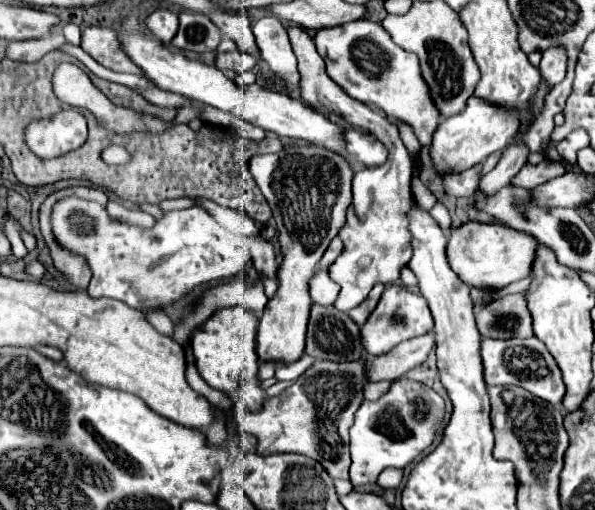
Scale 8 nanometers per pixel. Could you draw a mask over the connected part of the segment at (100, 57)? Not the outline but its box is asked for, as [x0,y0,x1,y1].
[81,27,139,73]

